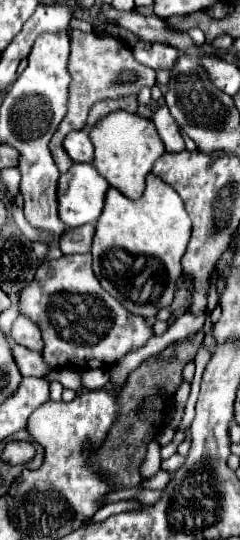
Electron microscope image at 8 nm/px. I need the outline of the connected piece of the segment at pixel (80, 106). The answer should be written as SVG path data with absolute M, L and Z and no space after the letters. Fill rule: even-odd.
M71 30L69 32L71 36L71 56L69 56L69 72L71 74L77 74L73 76L73 82L71 82L71 90L69 90L69 112L67 116L63 118L63 122L59 124L57 132L53 134L51 138L51 154L53 154L53 160L59 168L61 174L65 174L73 162L67 158L67 152L63 150L63 138L71 132L71 130L81 130L85 128L85 122L87 122L87 116L89 116L89 110L95 102L101 102L101 100L107 100L107 98L123 98L123 96L133 96L137 94L141 88L145 86L155 86L155 70L151 70L149 66L143 66L139 64L131 50L127 46L123 46L117 38L113 36L97 36L97 34L85 34L85 32L79 32L79 30ZM123 70L133 70L139 80L133 82L133 84L127 84L127 86L117 86L117 76L123 72Z

